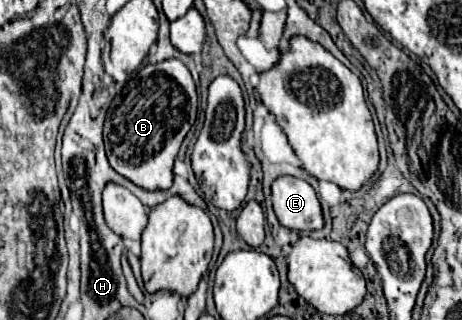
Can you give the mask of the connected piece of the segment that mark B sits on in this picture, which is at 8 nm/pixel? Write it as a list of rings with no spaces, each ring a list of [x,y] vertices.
[[[165,59],[159,63],[147,63],[135,73],[131,73],[125,87],[115,95],[107,119],[105,119],[105,151],[111,167],[123,177],[131,179],[135,185],[145,189],[169,189],[173,185],[173,161],[179,153],[179,147],[195,123],[197,115],[197,93],[195,81],[189,69],[179,59]]]

